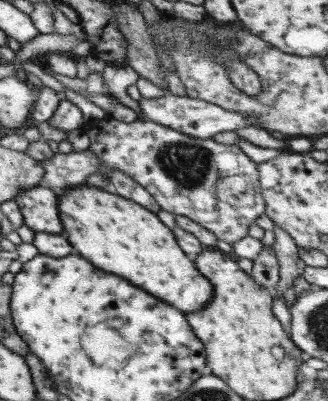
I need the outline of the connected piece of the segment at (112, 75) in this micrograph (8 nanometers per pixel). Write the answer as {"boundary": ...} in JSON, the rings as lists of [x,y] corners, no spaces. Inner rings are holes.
{"boundary":[[[106,64],[101,75],[105,87],[109,90],[109,95],[119,103],[132,109],[140,121],[145,121],[146,118],[141,112],[138,102],[127,96],[126,93],[129,86],[136,83],[139,77],[138,74],[128,64],[124,67]]]}

